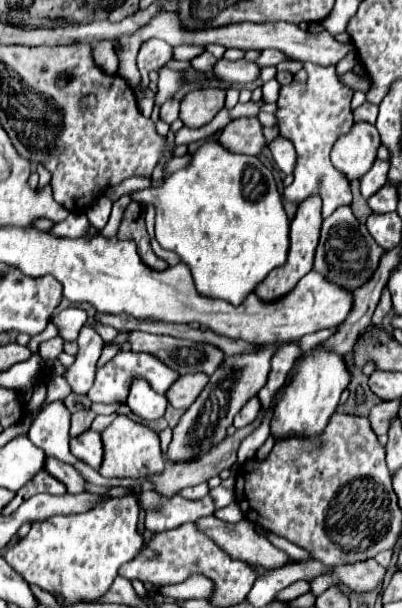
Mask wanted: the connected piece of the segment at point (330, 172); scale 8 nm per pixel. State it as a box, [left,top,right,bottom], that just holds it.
[277,63,353,219]

